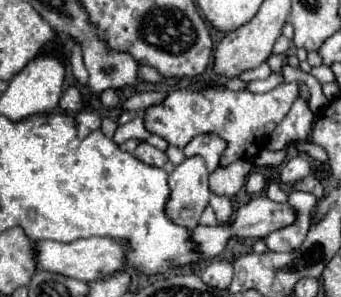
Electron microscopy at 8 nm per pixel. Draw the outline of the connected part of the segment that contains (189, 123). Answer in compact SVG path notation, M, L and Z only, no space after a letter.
M298 82L280 84L270 92L254 94L248 90L232 92L232 90L192 90L180 88L170 92L160 104L146 108L144 112L144 126L148 132L162 136L168 144L176 148L184 148L194 136L214 132L228 142L220 158L220 166L228 166L240 158L252 160L264 146L270 132L276 124L288 114L292 102L298 96Z

